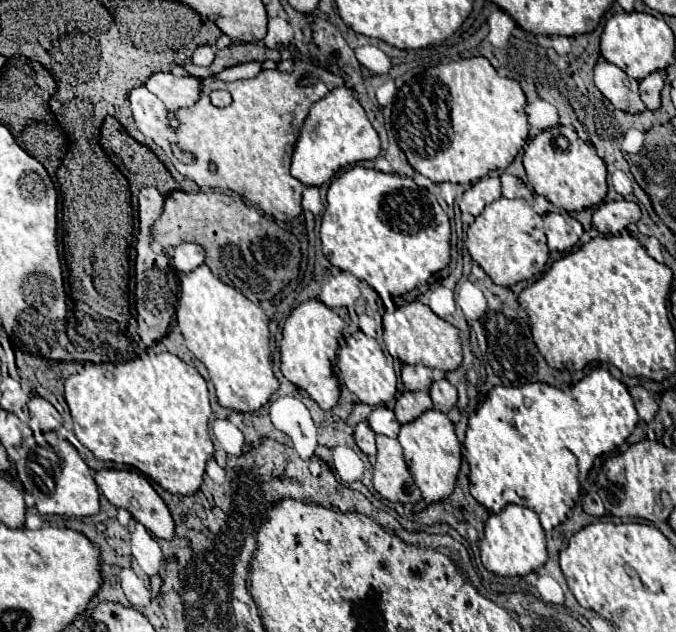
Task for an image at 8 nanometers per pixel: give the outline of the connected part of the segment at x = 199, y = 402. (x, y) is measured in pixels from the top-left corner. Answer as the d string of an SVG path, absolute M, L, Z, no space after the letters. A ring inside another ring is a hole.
M172 353L142 355L124 363L85 362L82 373L66 379L64 395L74 419L74 433L96 459L130 465L172 495L194 495L200 489L206 463L214 457L214 447L208 433L208 417L212 415L208 389L194 367Z

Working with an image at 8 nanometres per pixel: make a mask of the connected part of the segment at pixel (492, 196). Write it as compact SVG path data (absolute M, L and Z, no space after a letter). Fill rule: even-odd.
M484 177L480 179L476 185L472 185L462 201L460 201L460 211L462 213L472 213L474 217L480 215L484 211L484 207L496 199L502 197L502 191L500 191L500 179L498 177Z

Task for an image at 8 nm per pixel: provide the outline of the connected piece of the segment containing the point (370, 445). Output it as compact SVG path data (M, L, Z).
M358 423L356 431L354 431L354 441L360 447L362 453L366 453L368 457L372 457L376 453L376 443L374 443L376 433L370 429L368 423Z

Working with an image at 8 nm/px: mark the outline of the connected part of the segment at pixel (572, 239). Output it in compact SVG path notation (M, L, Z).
M560 213L544 215L544 231L548 237L550 251L560 251L560 253L570 251L578 243L580 235L584 233L582 225L574 217L560 215Z

